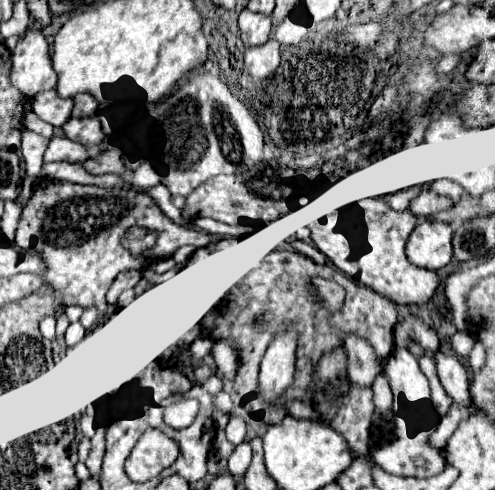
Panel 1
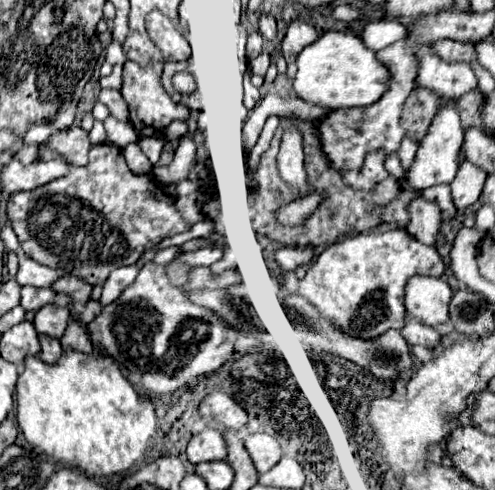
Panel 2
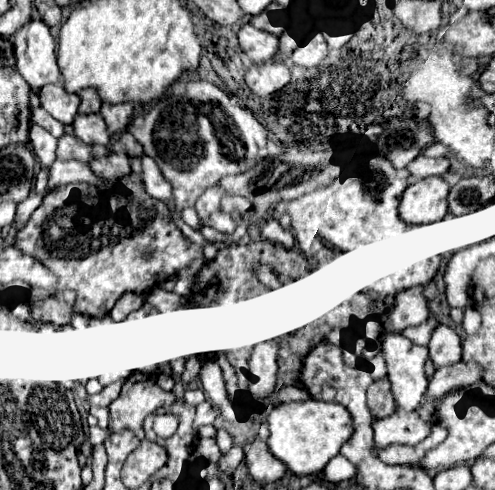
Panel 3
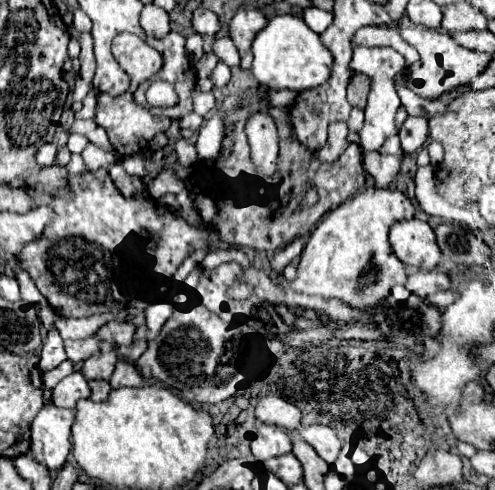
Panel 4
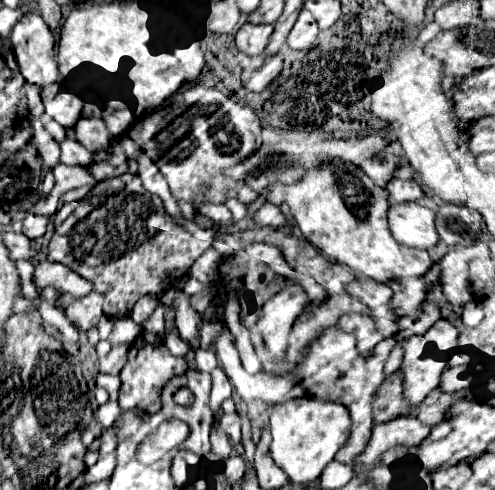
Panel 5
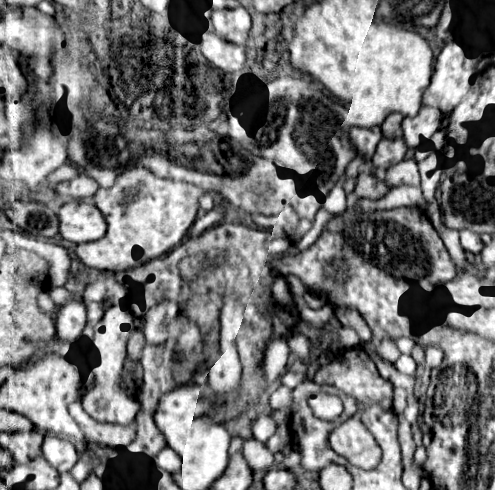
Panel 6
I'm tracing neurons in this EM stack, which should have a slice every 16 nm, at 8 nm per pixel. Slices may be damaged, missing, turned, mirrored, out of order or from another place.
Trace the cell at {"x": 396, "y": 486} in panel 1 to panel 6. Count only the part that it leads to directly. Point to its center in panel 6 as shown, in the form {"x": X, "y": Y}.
{"x": 114, "y": 437}

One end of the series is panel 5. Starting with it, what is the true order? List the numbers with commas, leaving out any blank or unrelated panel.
5, 2, 3, 4, 6, 1

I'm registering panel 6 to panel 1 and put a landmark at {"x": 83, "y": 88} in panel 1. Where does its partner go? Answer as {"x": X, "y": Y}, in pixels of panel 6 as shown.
{"x": 396, "y": 108}

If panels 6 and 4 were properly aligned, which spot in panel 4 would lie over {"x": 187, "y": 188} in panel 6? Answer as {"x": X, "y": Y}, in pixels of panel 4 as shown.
{"x": 308, "y": 287}

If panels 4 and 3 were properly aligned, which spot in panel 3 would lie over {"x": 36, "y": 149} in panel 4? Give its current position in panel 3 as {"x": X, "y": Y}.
{"x": 57, "y": 385}

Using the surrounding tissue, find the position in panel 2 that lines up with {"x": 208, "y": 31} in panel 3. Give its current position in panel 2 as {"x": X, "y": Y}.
{"x": 159, "y": 445}

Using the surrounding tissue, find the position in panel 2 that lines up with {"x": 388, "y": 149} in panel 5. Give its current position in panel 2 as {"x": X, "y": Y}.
{"x": 398, "y": 368}

